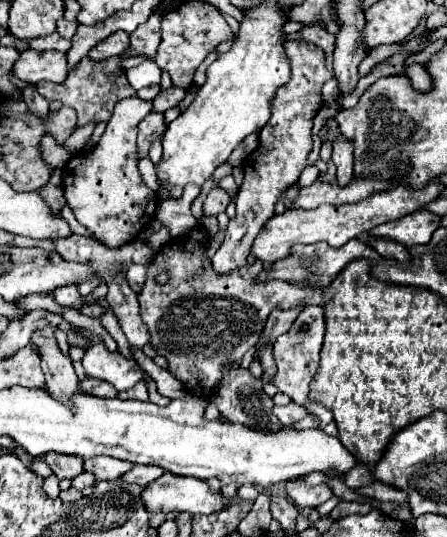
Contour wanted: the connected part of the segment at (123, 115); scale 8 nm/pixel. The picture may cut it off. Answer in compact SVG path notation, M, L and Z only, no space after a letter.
M139 97L119 101L101 141L93 149L83 149L81 153L73 155L63 169L65 197L71 211L75 213L77 221L87 227L91 237L109 249L131 243L155 219L159 197L141 179L135 145L137 123L149 113L151 101L143 101Z

